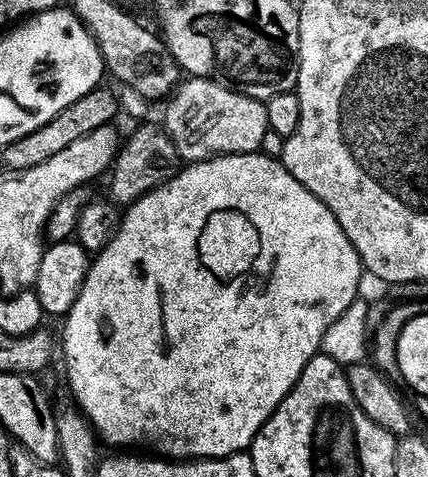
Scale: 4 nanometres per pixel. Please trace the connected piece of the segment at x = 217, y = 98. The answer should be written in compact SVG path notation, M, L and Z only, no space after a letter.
M187 77L169 95L166 104L164 131L171 138L179 159L186 164L205 162L219 154L253 154L261 147L264 132L270 128L263 99L222 86L213 78Z

